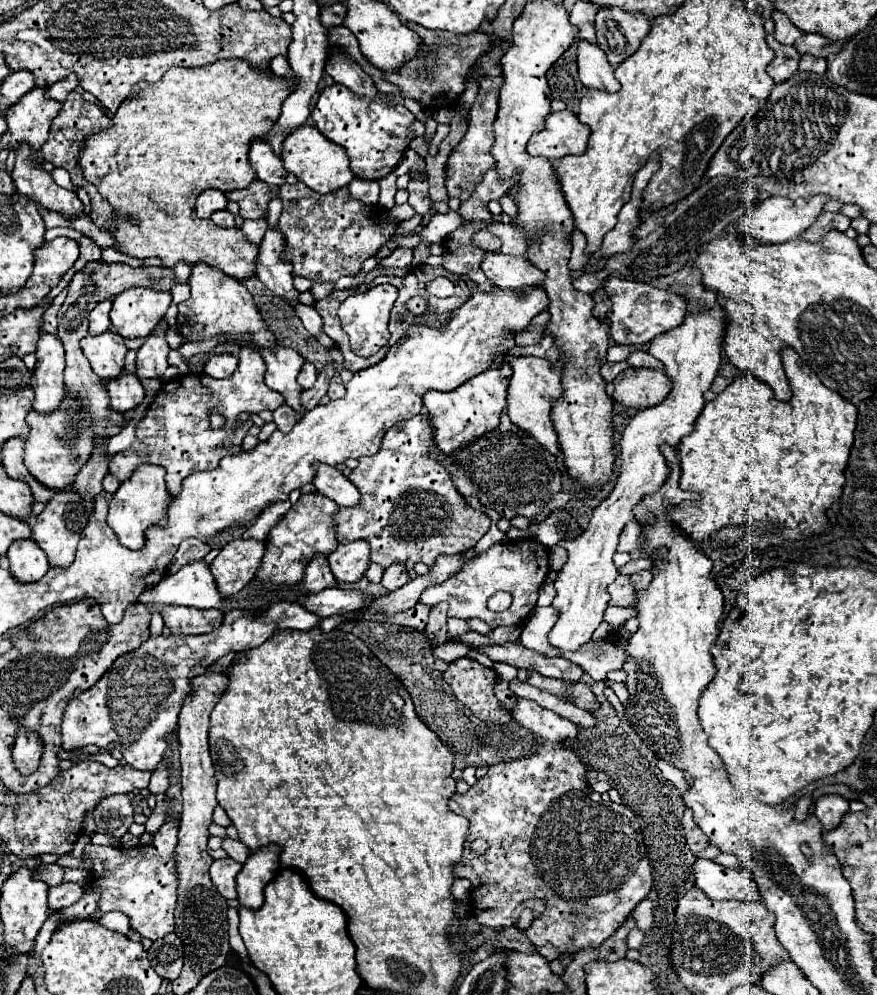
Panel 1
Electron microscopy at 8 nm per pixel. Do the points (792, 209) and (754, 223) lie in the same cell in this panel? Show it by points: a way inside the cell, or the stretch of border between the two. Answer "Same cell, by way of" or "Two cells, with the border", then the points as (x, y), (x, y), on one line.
Same cell, by way of (781, 211)

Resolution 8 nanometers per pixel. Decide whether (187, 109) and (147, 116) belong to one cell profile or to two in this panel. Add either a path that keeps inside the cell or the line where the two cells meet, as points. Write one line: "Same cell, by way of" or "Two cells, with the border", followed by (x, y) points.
Same cell, by way of (152, 119)

